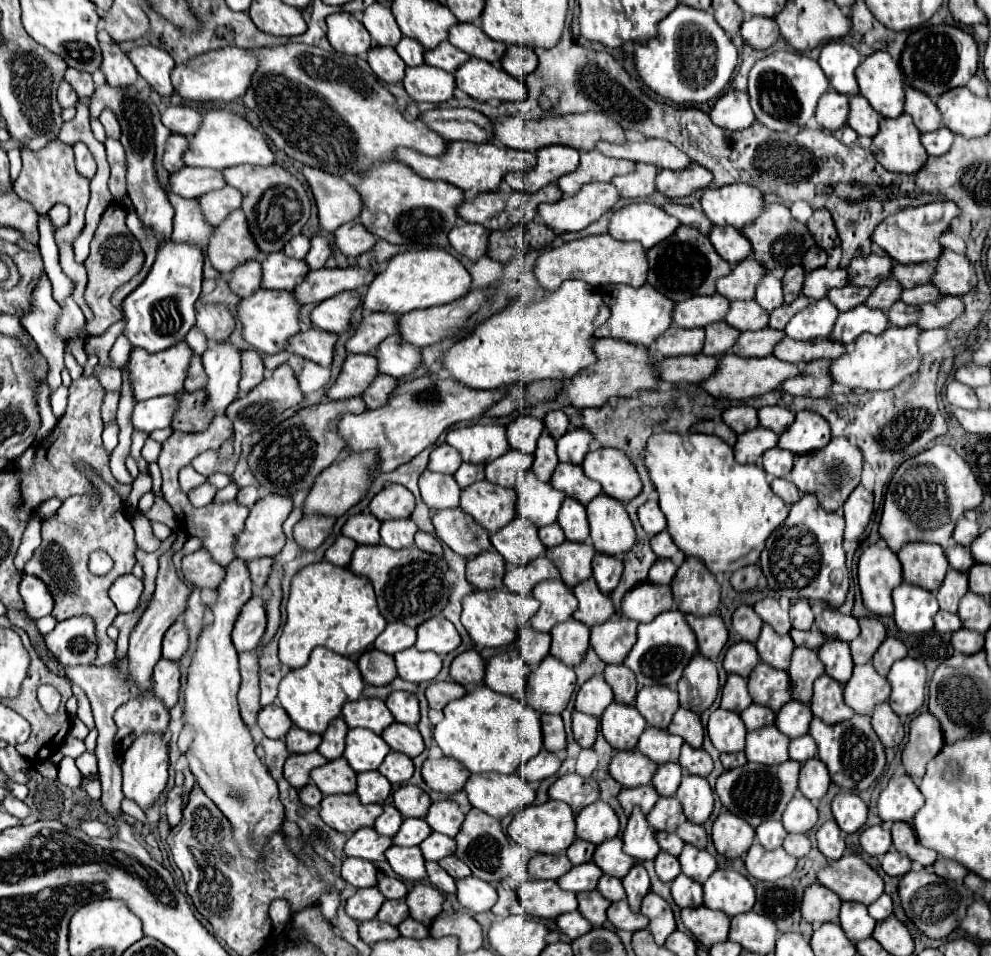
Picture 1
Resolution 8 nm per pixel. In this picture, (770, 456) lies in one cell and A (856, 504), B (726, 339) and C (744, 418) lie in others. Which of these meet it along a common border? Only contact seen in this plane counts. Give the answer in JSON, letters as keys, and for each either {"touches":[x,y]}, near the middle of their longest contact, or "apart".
{"A":"apart","B":"apart","C":"apart"}

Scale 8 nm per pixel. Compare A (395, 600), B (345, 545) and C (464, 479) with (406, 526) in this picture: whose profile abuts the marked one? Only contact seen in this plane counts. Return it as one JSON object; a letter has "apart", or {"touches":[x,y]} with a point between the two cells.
{"A":{"touches":[395,548]},"B":"apart","C":"apart"}

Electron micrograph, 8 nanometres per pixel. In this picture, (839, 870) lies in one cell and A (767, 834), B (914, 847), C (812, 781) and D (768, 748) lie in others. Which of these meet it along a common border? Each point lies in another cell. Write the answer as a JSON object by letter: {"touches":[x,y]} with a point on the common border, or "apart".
{"A":"apart","B":"apart","C":"apart","D":"apart"}

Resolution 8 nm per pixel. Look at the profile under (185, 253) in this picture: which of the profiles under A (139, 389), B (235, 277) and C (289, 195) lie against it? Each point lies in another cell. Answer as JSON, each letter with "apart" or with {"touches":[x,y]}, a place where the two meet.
{"A":{"touches":[159,350]},"B":"apart","C":"apart"}

